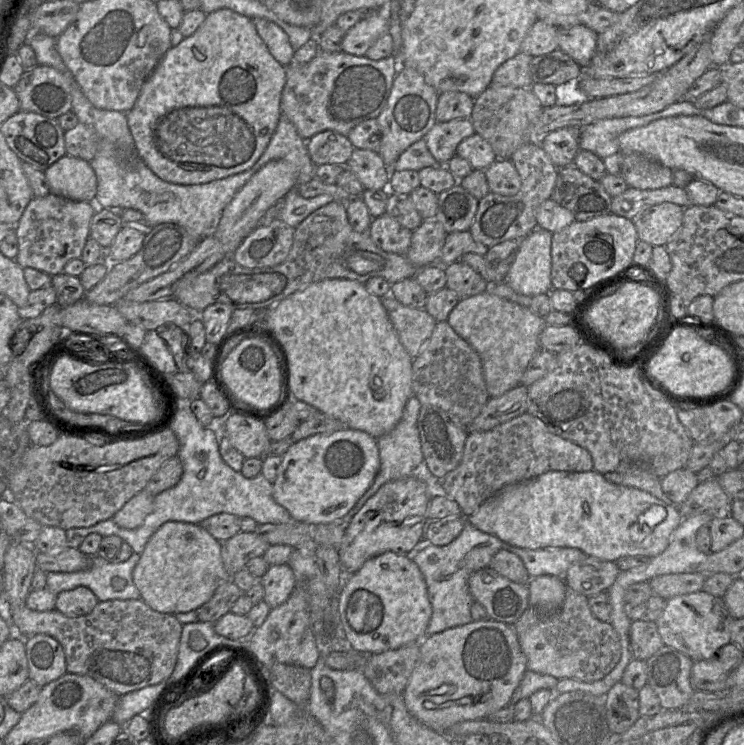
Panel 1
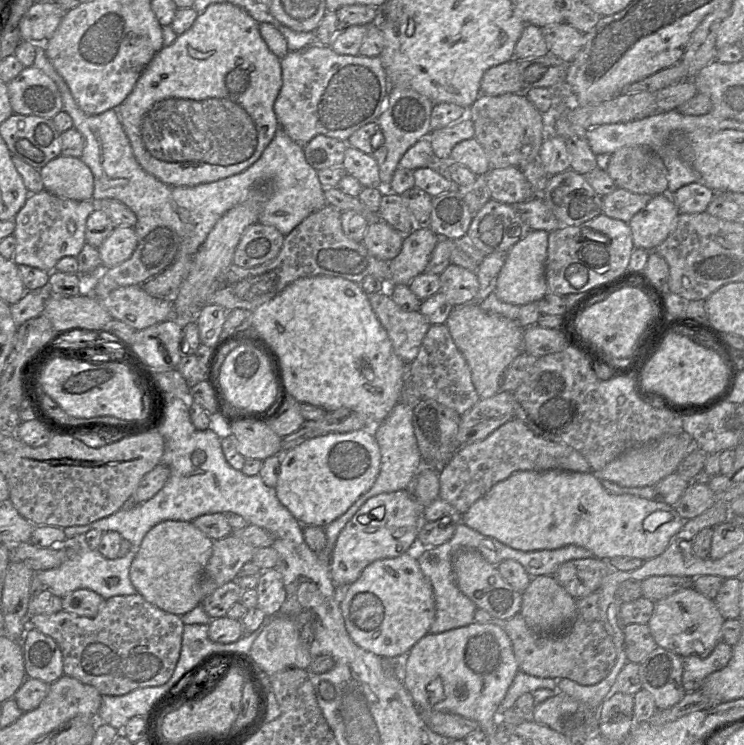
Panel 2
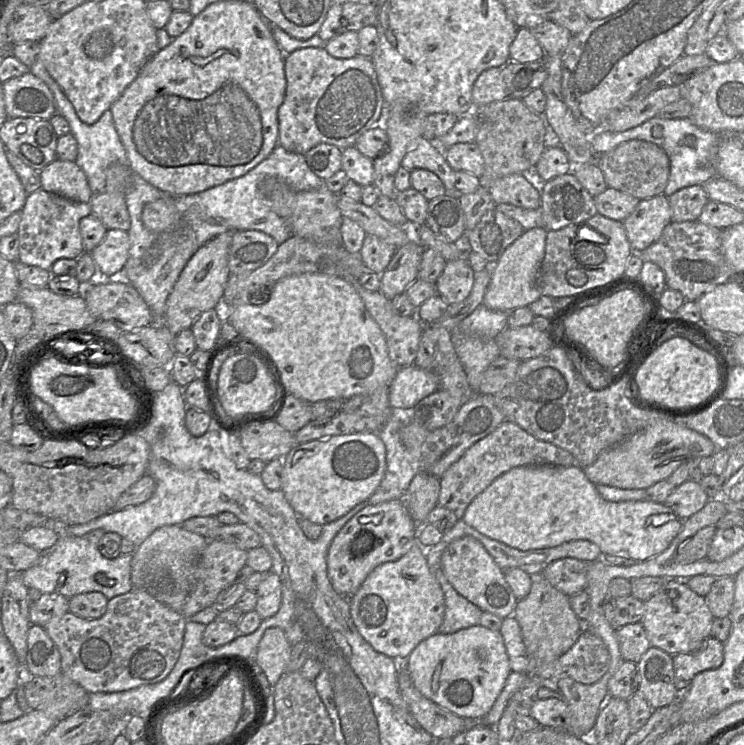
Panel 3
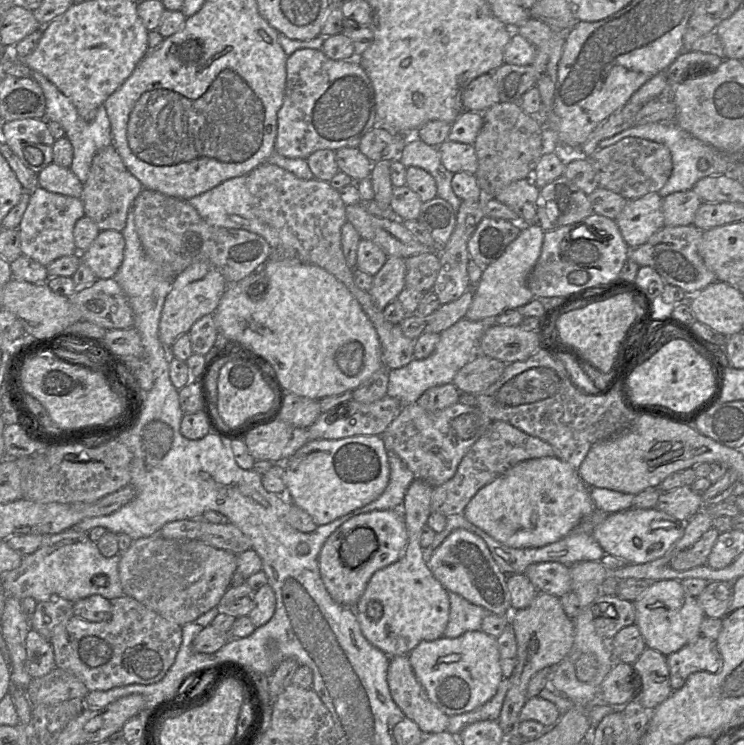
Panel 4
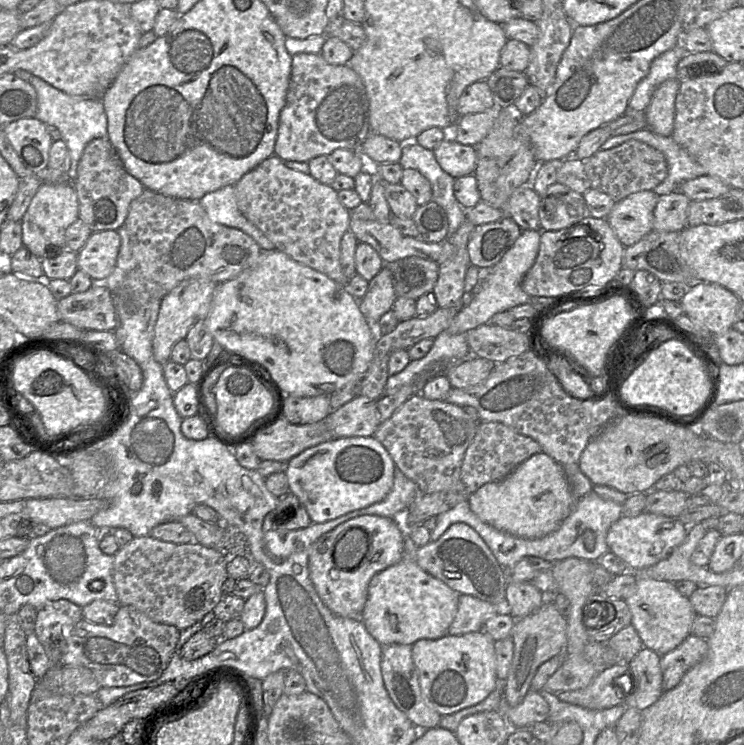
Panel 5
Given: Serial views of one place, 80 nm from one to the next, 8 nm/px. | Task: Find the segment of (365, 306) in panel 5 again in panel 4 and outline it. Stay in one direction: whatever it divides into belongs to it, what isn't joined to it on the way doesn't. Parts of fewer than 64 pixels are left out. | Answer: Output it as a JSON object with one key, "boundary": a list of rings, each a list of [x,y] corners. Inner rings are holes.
{"boundary":[[[390,256],[380,271],[373,276],[372,287],[368,293],[380,310],[396,299],[405,288],[405,274],[405,258]]]}

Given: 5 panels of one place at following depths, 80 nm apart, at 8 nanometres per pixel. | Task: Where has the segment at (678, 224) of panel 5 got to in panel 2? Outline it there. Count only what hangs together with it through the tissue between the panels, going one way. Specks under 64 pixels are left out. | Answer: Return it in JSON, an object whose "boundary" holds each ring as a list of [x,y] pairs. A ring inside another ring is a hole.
{"boundary":[[[702,181],[684,185],[670,194],[680,214],[693,214],[706,211],[716,192]]]}

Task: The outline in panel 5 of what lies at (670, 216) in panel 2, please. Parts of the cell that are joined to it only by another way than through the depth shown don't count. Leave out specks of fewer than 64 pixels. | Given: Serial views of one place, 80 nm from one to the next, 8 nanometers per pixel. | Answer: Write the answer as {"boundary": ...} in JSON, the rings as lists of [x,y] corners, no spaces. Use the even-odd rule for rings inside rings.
{"boundary":[[[644,190],[614,204],[606,220],[624,247],[634,245],[653,230],[658,198],[653,190]]]}

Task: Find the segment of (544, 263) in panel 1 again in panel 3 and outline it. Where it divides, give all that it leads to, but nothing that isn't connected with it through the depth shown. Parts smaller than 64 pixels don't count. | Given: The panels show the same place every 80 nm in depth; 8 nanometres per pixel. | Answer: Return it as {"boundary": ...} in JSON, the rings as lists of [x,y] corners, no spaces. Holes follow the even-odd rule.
{"boundary":[[[544,227],[525,230],[507,247],[495,264],[490,264],[492,275],[483,299],[484,306],[495,311],[511,311],[528,307],[541,296],[537,287],[537,276],[545,255],[547,232]]]}

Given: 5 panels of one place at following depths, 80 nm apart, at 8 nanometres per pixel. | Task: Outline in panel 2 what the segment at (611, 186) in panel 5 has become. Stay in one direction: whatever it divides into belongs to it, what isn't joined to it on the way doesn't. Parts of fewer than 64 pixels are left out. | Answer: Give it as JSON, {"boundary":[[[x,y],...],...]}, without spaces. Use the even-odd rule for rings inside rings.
{"boundary":[[[624,146],[610,155],[608,175],[617,188],[640,194],[668,193],[668,169],[650,147]]]}

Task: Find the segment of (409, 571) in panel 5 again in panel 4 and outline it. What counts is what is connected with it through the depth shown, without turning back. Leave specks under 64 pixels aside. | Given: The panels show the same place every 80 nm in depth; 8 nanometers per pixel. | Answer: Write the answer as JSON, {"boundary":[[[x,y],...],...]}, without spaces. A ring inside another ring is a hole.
{"boundary":[[[420,479],[409,485],[400,508],[408,543],[400,559],[376,571],[353,607],[362,634],[389,657],[408,655],[420,642],[444,636],[450,615],[448,591],[434,577],[427,564],[427,551],[420,545],[420,534],[431,513],[433,487]]]}

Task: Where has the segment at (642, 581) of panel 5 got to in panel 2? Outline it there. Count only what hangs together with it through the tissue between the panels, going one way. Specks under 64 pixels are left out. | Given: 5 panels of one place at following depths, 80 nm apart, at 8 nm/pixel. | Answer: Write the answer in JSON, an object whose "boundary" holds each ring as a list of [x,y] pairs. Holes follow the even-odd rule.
{"boundary":[[[693,587],[682,589],[654,602],[654,610],[647,625],[659,647],[683,657],[706,658],[723,641],[722,625],[725,619],[713,599],[696,591]]]}

